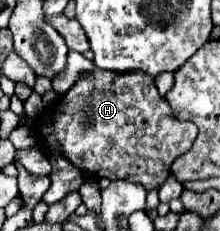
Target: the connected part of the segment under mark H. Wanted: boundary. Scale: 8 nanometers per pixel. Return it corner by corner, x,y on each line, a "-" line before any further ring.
94,67
80,75
80,79
72,85
68,93
64,93
54,107
46,109
34,121
34,135
44,143
44,149
54,153
62,153
74,165
80,165
80,171
94,175
94,177
108,177
108,179
126,179
138,181
146,189
158,187
170,173
170,165
182,153
186,153
194,139
196,139
196,125
192,121
180,121
174,117
170,103
160,97
154,77
148,73
110,73
108,69

